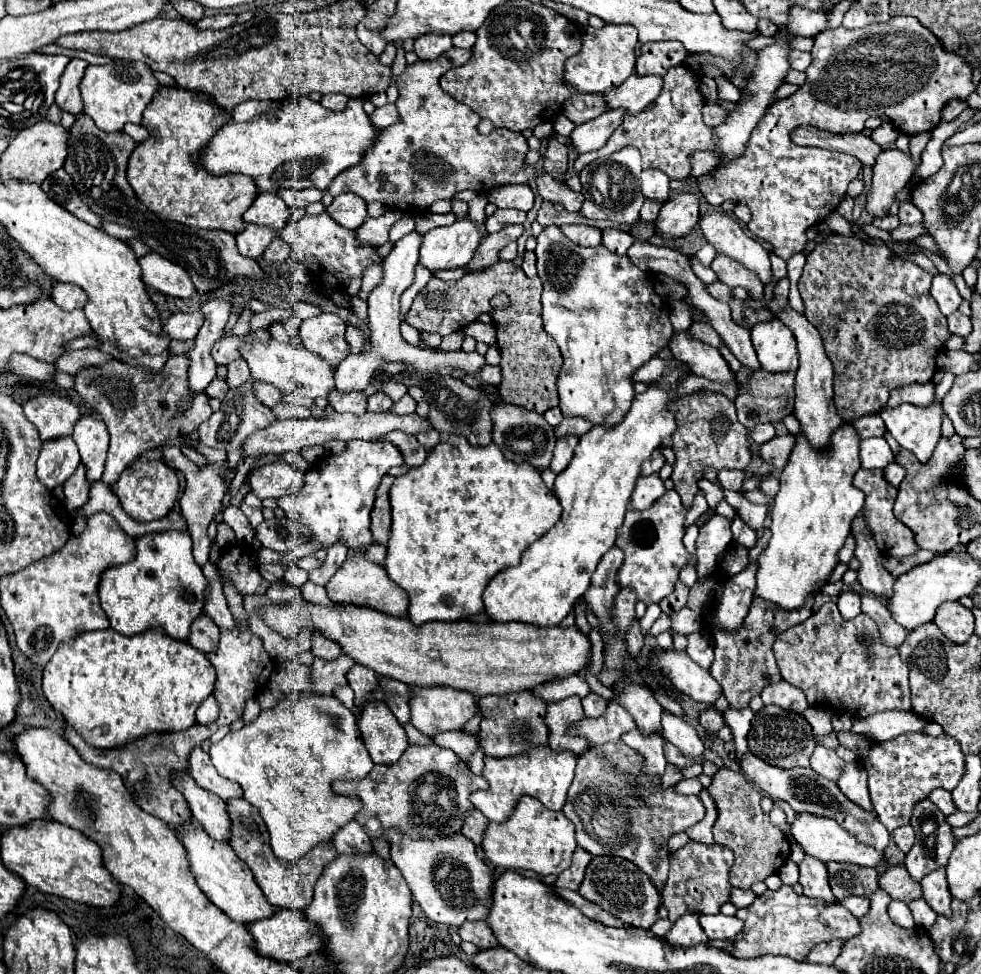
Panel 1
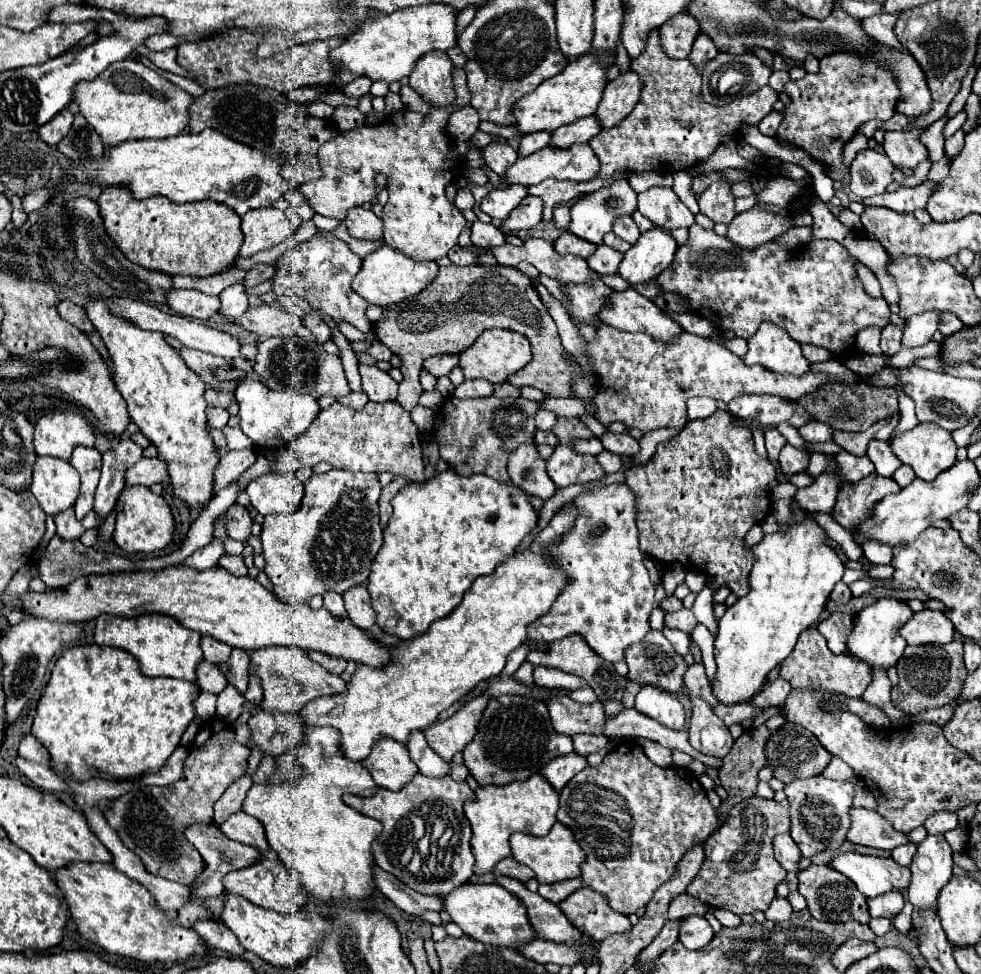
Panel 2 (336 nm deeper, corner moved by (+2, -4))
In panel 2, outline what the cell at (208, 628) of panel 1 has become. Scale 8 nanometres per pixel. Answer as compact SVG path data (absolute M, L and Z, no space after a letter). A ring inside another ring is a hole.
M204 658L204 660L198 664L198 668L196 668L196 684L198 684L200 690L204 690L204 692L220 694L220 692L226 688L228 680L226 680L226 676L220 672L220 668L218 668L216 664L212 664L212 662L208 662L208 660Z

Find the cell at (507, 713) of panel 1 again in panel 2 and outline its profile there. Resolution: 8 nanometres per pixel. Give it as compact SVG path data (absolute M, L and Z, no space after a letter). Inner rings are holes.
M498 696L490 698L478 724L476 738L464 748L464 764L480 786L508 784L512 780L530 778L540 772L546 762L568 752L572 752L572 738L552 730L544 702L526 696Z

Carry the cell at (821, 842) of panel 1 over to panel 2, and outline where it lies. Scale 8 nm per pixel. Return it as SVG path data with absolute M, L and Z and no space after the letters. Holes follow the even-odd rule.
M858 852L838 854L828 866L850 878L856 888L872 898L890 890L906 890L910 884L910 868L896 864L884 856L864 856Z

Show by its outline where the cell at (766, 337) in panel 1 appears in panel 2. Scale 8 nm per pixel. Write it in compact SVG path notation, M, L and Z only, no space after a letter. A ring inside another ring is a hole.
M760 324L758 332L748 338L748 352L744 356L744 364L760 364L766 370L772 370L776 374L792 374L792 376L800 376L806 374L810 368L810 362L804 358L800 342L796 342L794 338L790 338L790 334L786 330L780 330L776 324Z

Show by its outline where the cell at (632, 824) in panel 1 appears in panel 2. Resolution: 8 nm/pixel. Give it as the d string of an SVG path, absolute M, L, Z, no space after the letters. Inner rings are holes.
M632 740L616 746L600 766L586 766L564 786L558 820L572 830L576 842L586 850L586 860L580 866L584 884L606 894L610 906L622 914L636 914L638 908L646 908L654 892L674 874L684 852L692 848L692 844L704 842L720 826L716 810L692 772L652 764L644 750Z

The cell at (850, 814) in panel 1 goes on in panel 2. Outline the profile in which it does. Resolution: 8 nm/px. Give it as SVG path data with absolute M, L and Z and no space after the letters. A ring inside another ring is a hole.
M692 700L692 718L688 724L690 744L708 756L724 758L734 744L726 724L712 712L704 700Z

